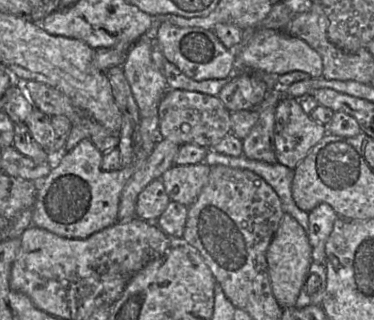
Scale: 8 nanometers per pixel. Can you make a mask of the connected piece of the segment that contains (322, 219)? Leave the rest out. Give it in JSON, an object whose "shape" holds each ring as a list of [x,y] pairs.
{"shape":[[[326,203],[317,205],[308,213],[308,240],[311,246],[311,256],[315,263],[325,265],[325,244],[331,235],[335,223],[340,218],[332,207]]]}

